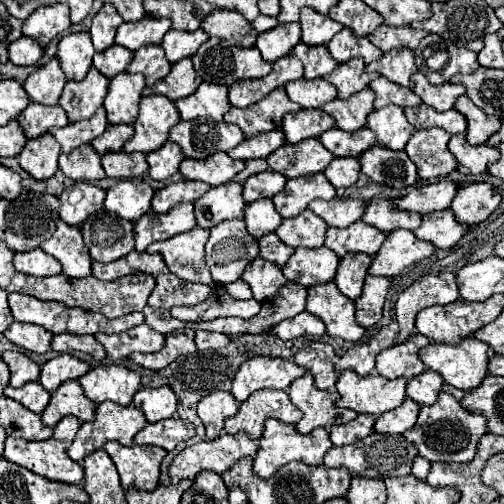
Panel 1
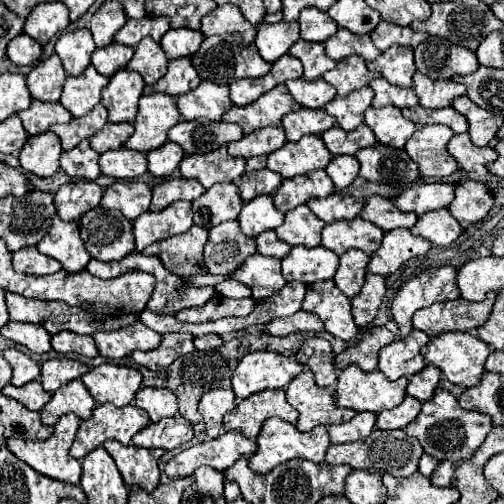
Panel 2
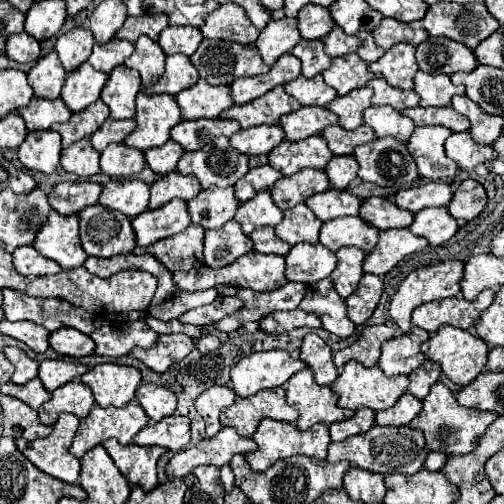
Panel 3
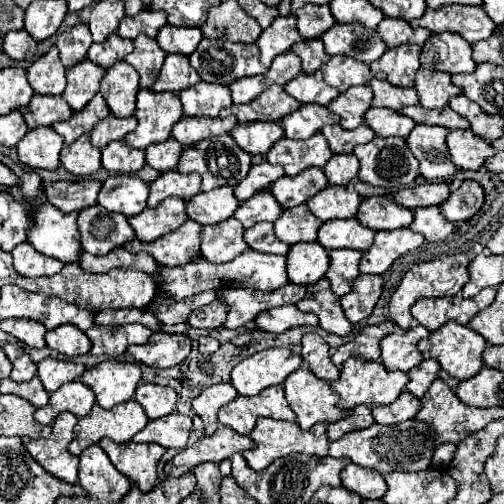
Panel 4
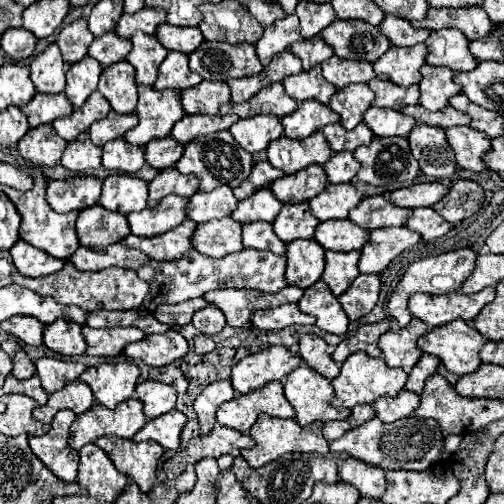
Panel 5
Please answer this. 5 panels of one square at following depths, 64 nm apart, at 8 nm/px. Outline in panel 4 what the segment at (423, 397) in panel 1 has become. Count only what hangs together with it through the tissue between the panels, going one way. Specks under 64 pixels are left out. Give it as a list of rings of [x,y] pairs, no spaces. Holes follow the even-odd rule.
[[[422,360],[422,364],[418,364],[416,368],[412,368],[408,372],[408,392],[412,392],[416,398],[422,398],[422,394],[428,390],[428,386],[432,384],[432,380],[438,378],[438,370],[440,364],[436,364],[436,360]]]

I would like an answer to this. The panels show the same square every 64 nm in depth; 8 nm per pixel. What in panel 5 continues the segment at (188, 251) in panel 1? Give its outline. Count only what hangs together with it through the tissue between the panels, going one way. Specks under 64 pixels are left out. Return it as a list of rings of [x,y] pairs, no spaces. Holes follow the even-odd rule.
[[[184,220],[180,226],[160,234],[160,236],[126,236],[122,240],[124,246],[142,250],[150,260],[176,260],[176,256],[182,256],[190,250],[190,238],[196,230],[194,220]]]

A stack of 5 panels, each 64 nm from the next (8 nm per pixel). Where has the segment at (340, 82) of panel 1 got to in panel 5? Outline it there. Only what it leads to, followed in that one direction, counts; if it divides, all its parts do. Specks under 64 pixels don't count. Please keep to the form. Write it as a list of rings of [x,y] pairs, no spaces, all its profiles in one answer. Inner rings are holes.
[[[338,56],[324,60],[320,66],[324,72],[324,78],[330,84],[334,84],[336,88],[344,88],[344,86],[356,84],[356,82],[370,82],[376,76],[370,62],[342,60]]]

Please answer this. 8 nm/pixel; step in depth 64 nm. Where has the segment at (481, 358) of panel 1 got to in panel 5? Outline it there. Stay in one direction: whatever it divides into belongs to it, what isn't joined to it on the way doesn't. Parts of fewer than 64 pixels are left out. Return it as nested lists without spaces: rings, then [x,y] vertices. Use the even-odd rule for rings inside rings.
[[[454,320],[432,328],[418,340],[418,348],[426,354],[438,356],[450,372],[464,376],[482,364],[478,352],[484,342],[486,340],[474,326],[468,326],[464,320]]]

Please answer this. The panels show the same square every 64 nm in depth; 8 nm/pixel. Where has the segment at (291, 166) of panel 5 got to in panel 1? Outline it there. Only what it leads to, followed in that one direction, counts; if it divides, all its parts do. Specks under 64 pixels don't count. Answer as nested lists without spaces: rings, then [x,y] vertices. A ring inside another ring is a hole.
[[[306,138],[298,144],[280,146],[266,160],[268,166],[278,174],[286,178],[298,178],[304,174],[322,172],[332,158],[332,152],[328,152],[318,138]]]

